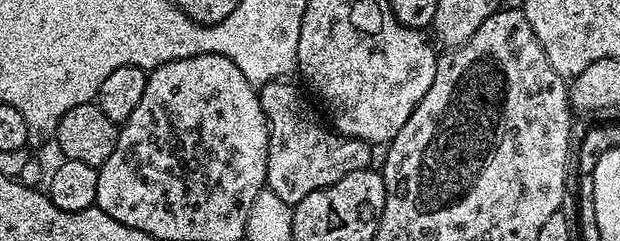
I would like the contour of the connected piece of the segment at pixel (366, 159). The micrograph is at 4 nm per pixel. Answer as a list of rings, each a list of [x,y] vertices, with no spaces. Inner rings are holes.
[[[274,81],[260,88],[263,113],[269,122],[267,153],[267,190],[279,201],[295,204],[307,193],[315,193],[327,185],[335,185],[347,173],[366,170],[373,159],[374,148],[362,139],[339,135],[317,120],[313,107],[289,83]]]

